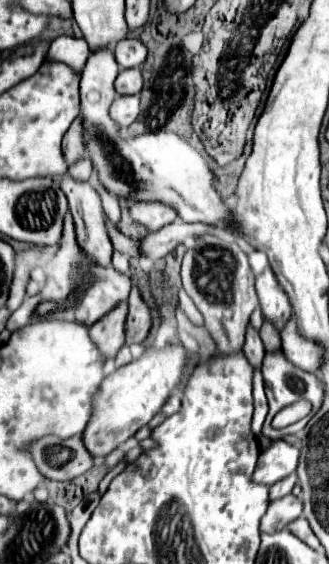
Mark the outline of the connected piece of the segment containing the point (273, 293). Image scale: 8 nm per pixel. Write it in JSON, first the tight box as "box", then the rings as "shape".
{"box":[256,267,292,331],"shape":[[[270,267],[264,271],[264,275],[256,279],[256,293],[260,299],[260,309],[264,319],[272,323],[278,331],[282,331],[282,327],[286,327],[292,315],[292,309],[286,293],[280,289]]]}

